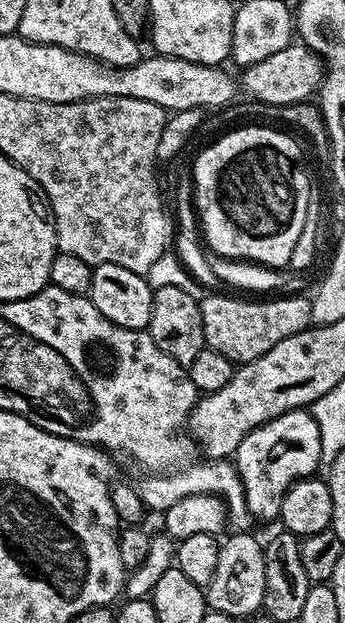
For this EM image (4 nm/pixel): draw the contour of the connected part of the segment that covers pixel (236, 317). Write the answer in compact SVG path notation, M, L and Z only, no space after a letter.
M207 294L199 301L203 319L203 342L206 347L217 350L217 354L225 354L225 358L229 358L236 366L261 358L261 354L265 354L265 350L273 350L273 346L277 346L277 342L305 330L311 324L311 302L306 295L304 297L283 296L280 300L269 300L273 298L238 300L239 296L235 294L229 294L233 296L213 295L217 294Z

